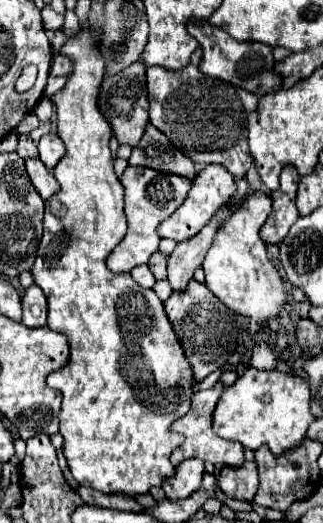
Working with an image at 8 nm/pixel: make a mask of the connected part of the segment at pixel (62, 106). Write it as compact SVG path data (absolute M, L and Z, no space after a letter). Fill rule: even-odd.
M82 21L80 23L80 29L78 33L70 35L68 41L64 43L60 53L66 55L70 61L72 61L72 73L68 75L68 81L64 85L64 89L60 89L52 101L58 109L58 137L64 141L66 145L66 155L62 157L62 161L56 165L54 173L56 173L56 181L60 183L60 191L54 193L52 199L46 201L46 213L44 213L44 237L40 241L40 249L38 249L38 257L36 257L36 263L32 267L32 275L34 275L34 283L38 287L42 287L42 291L46 293L46 299L48 299L48 327L54 329L54 331L60 331L68 337L68 343L70 343L70 357L68 357L68 363L64 365L64 369L56 369L56 373L50 373L48 377L48 385L52 389L58 389L62 393L62 411L60 411L60 433L64 435L64 455L66 455L66 461L68 461L68 467L74 475L74 479L80 483L80 485L86 485L86 487L92 487L96 491L102 491L102 493L116 493L116 491L124 491L126 495L134 497L136 493L148 493L148 489L152 485L158 485L162 483L164 475L174 475L174 465L170 463L170 453L182 445L184 437L180 433L174 433L170 429L170 425L186 415L190 411L190 397L194 397L194 387L198 385L198 381L194 381L194 375L190 373L190 363L186 361L186 353L182 353L182 345L166 317L166 311L164 311L164 303L156 297L156 293L152 289L142 289L132 277L130 273L110 273L110 269L106 267L106 258L112 252L114 247L122 241L127 232L127 221L124 212L124 189L122 189L122 183L120 179L116 177L114 169L112 169L112 163L114 163L114 157L110 153L110 139L114 137L114 133L110 133L110 123L106 121L106 117L102 117L102 111L98 109L98 87L102 87L102 81L104 81L104 75L106 75L106 65L102 61L102 51L100 51L100 39L96 39L94 35L94 27L90 21ZM62 231L66 235L66 247L62 251ZM124 331L132 331L132 333L142 333L142 337L138 339L140 341L140 355L142 355L142 365L140 367L134 367L132 373L150 373L152 375L152 381L150 383L142 383L140 377L142 375L124 375L124 357L126 357L126 339L124 339ZM148 399L152 399L154 403L146 403Z

